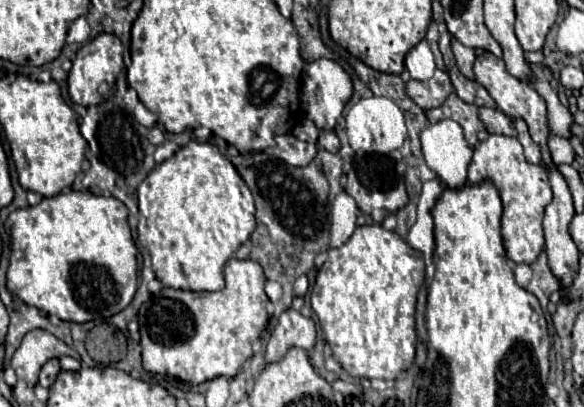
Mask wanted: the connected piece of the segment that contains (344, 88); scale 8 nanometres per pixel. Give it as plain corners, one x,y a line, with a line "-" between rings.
321,57
321,59
305,65
303,75
301,75
301,95
299,95
299,99
301,99
301,105
307,113
307,117
319,129
333,131
333,127
335,127
337,119
341,117
343,107
351,99
351,95
353,95
353,81
351,81
349,73
339,63

